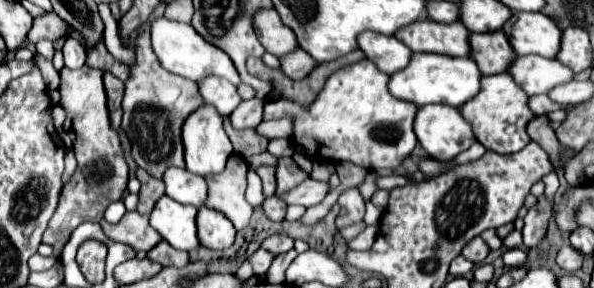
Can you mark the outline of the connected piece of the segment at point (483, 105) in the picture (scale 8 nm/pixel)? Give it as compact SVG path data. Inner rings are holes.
M509 73L499 75L485 75L481 77L481 91L461 105L461 115L471 123L475 139L483 143L487 149L497 153L517 153L521 151L531 139L527 135L527 123L535 117L527 107L525 91L515 85Z

